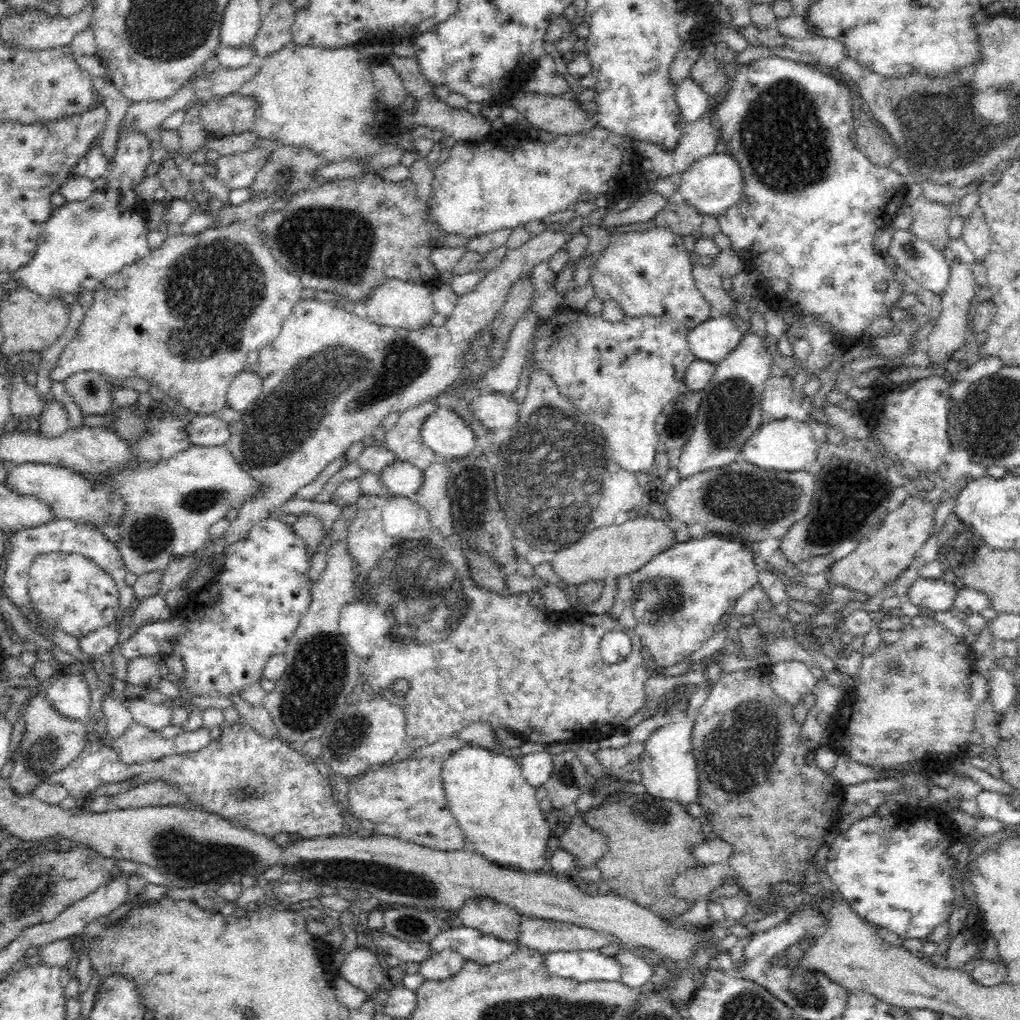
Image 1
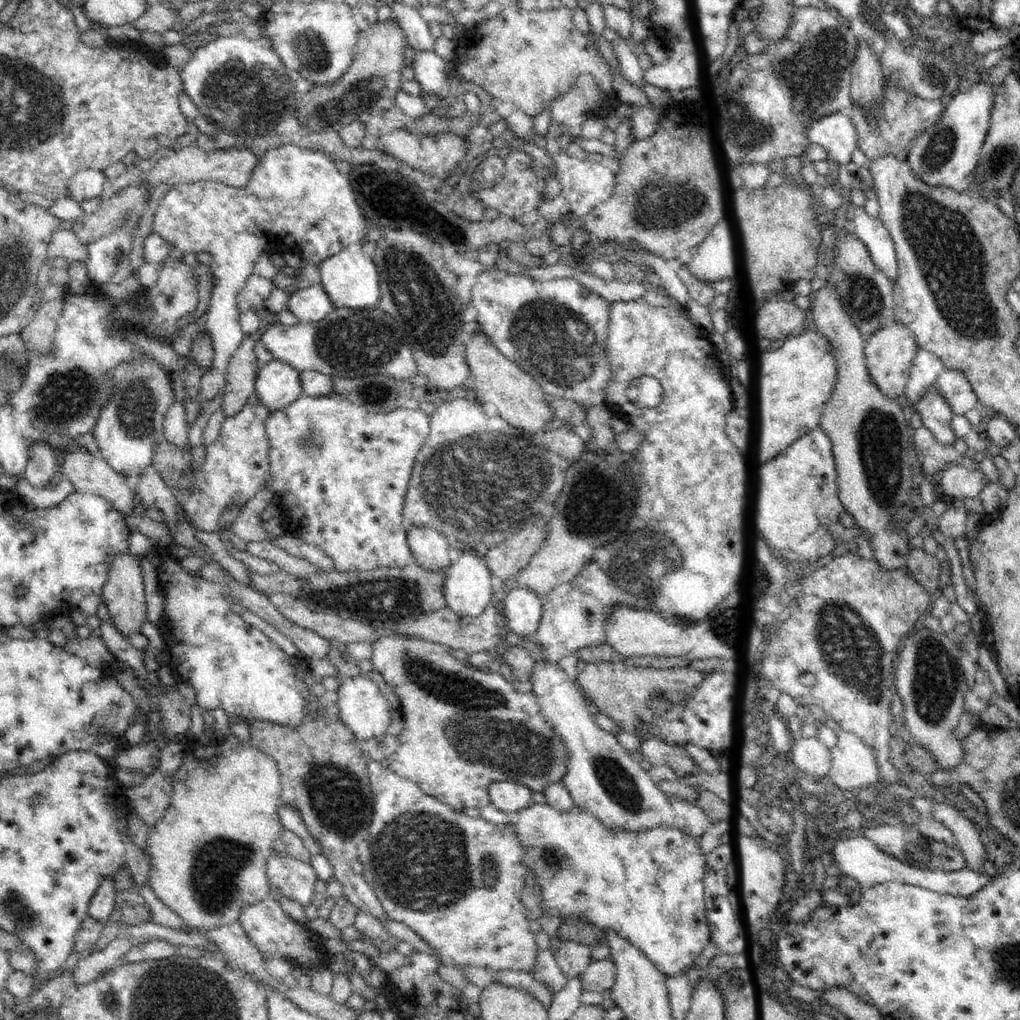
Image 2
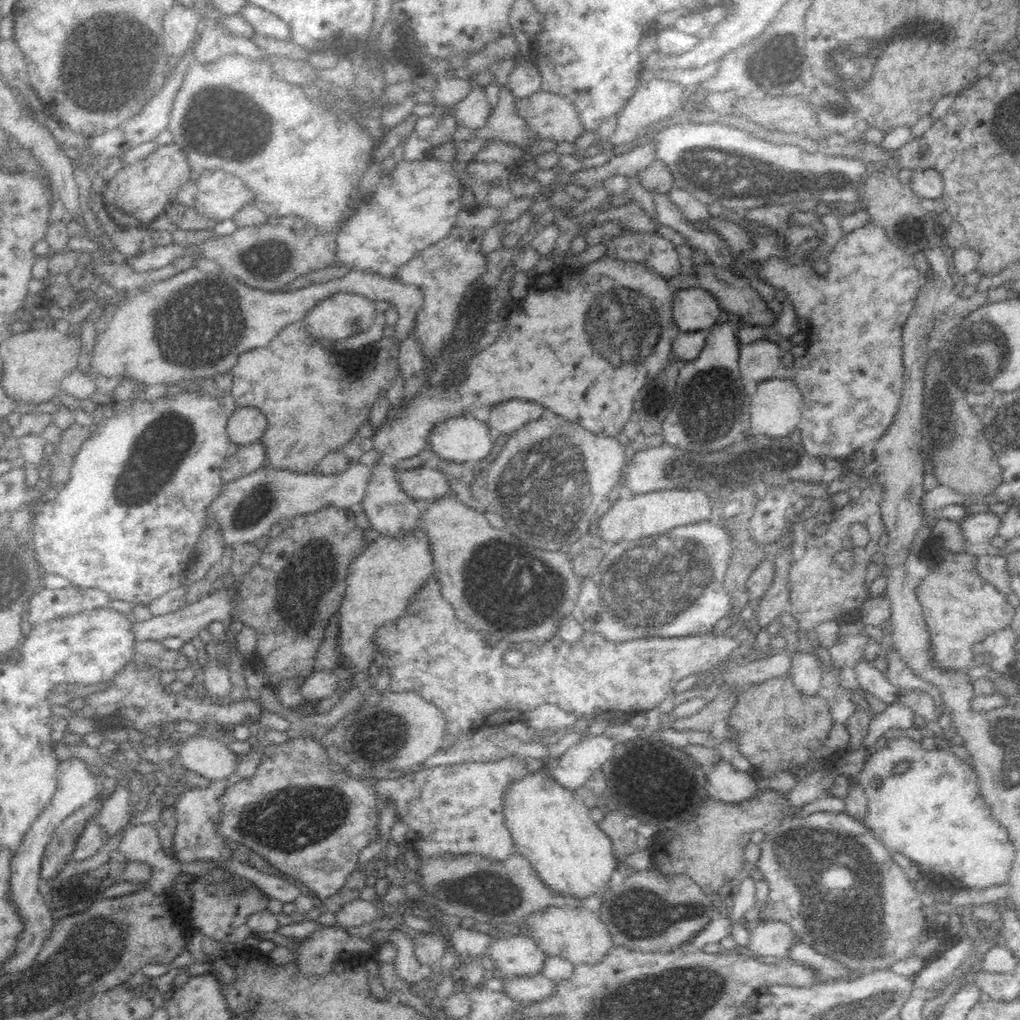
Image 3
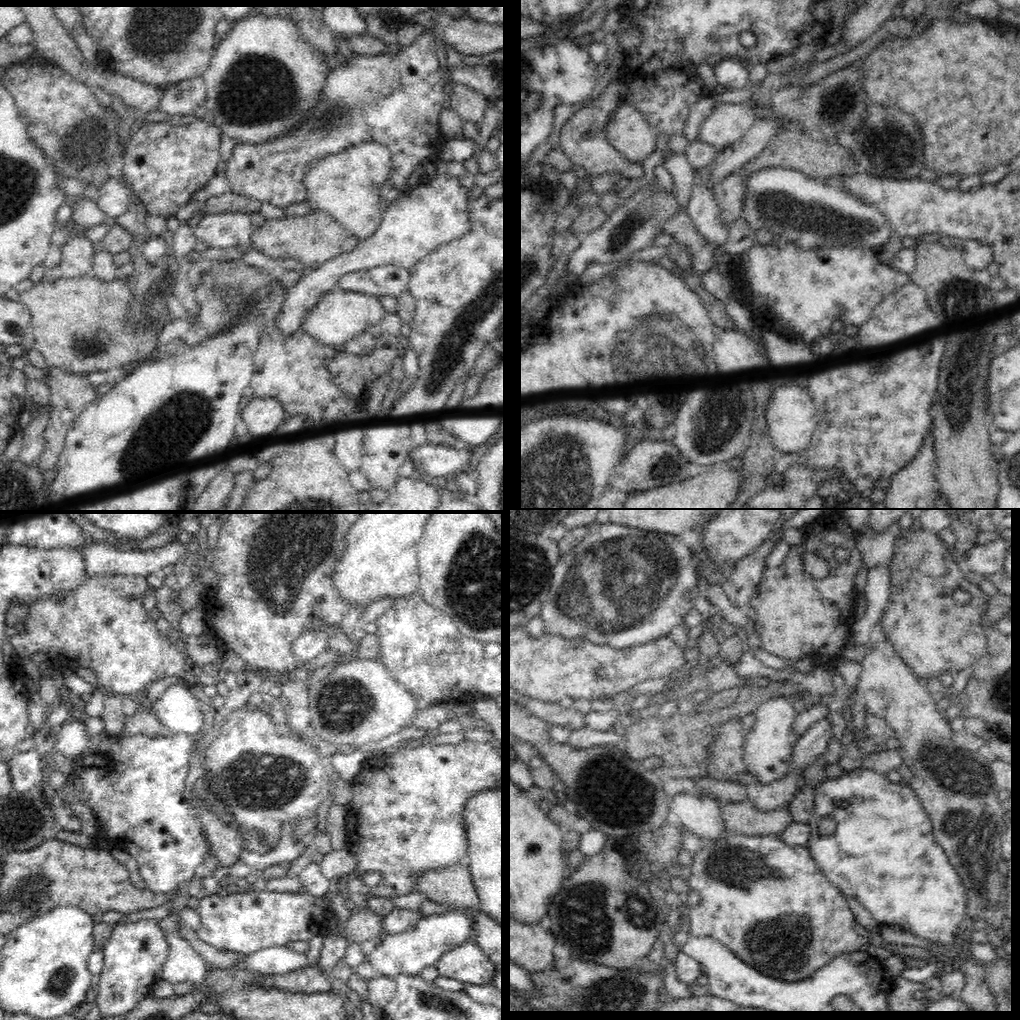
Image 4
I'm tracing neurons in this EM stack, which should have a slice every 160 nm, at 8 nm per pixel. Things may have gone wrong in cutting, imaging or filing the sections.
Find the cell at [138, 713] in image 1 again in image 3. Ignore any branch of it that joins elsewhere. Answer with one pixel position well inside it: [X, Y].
[204, 755]

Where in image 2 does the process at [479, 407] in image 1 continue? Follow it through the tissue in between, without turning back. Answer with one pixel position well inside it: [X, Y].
[429, 549]

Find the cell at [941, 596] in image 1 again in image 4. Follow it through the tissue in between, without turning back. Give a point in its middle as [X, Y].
[984, 561]

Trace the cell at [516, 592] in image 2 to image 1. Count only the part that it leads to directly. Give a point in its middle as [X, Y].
[400, 479]

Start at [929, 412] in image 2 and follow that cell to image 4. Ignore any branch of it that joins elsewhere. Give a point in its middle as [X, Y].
[468, 964]

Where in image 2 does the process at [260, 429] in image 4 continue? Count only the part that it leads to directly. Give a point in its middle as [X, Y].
[507, 796]

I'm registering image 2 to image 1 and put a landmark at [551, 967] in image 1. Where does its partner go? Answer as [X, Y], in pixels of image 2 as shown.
[907, 300]

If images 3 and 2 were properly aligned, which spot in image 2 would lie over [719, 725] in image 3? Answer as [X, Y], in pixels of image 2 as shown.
[687, 252]

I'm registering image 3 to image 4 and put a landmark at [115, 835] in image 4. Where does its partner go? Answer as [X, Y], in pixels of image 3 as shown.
[172, 886]

